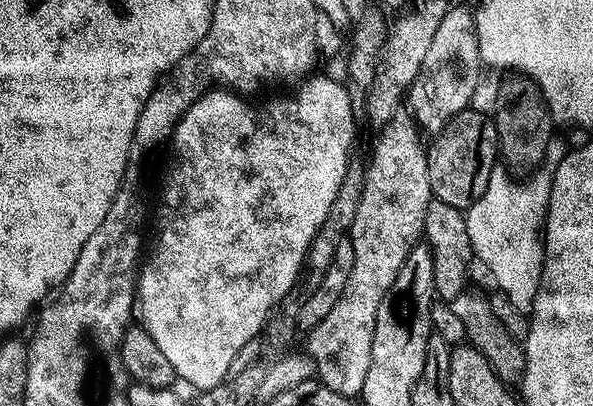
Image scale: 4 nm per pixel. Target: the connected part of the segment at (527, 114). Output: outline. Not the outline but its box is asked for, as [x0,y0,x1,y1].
[493,76,553,178]

